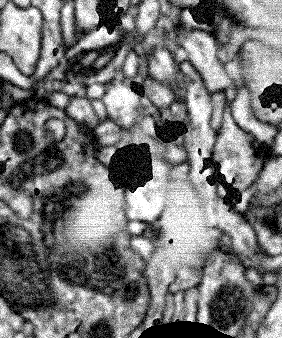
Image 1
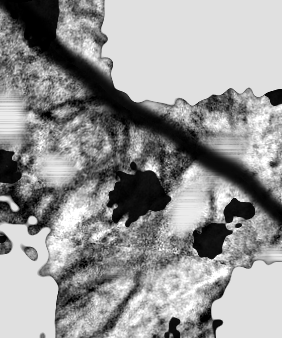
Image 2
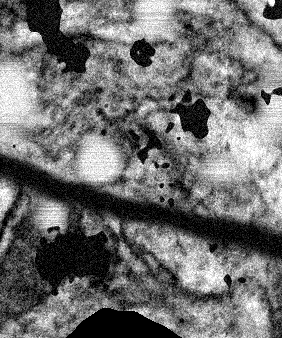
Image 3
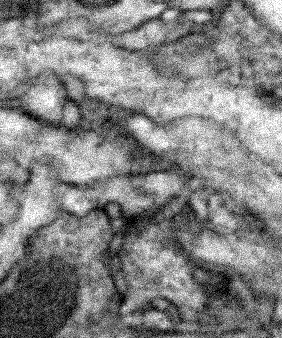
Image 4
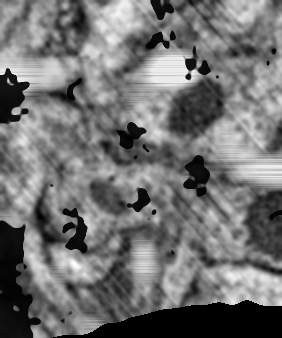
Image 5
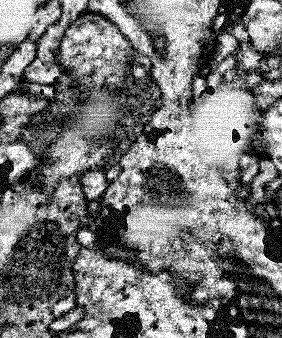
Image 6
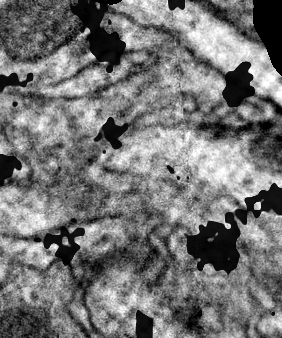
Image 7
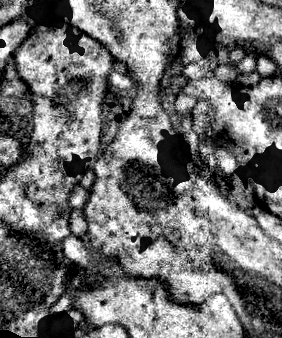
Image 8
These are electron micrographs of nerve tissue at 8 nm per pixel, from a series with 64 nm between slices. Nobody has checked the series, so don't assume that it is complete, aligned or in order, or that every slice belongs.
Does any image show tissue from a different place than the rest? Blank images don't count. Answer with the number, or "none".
1

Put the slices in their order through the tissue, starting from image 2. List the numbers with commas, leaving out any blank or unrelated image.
2, 4, 7, 3, 5, 8, 6

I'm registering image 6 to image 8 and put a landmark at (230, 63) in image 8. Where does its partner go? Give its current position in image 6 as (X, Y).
(261, 72)

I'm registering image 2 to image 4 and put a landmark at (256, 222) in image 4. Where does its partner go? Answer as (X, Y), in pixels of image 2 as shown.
(91, 263)

